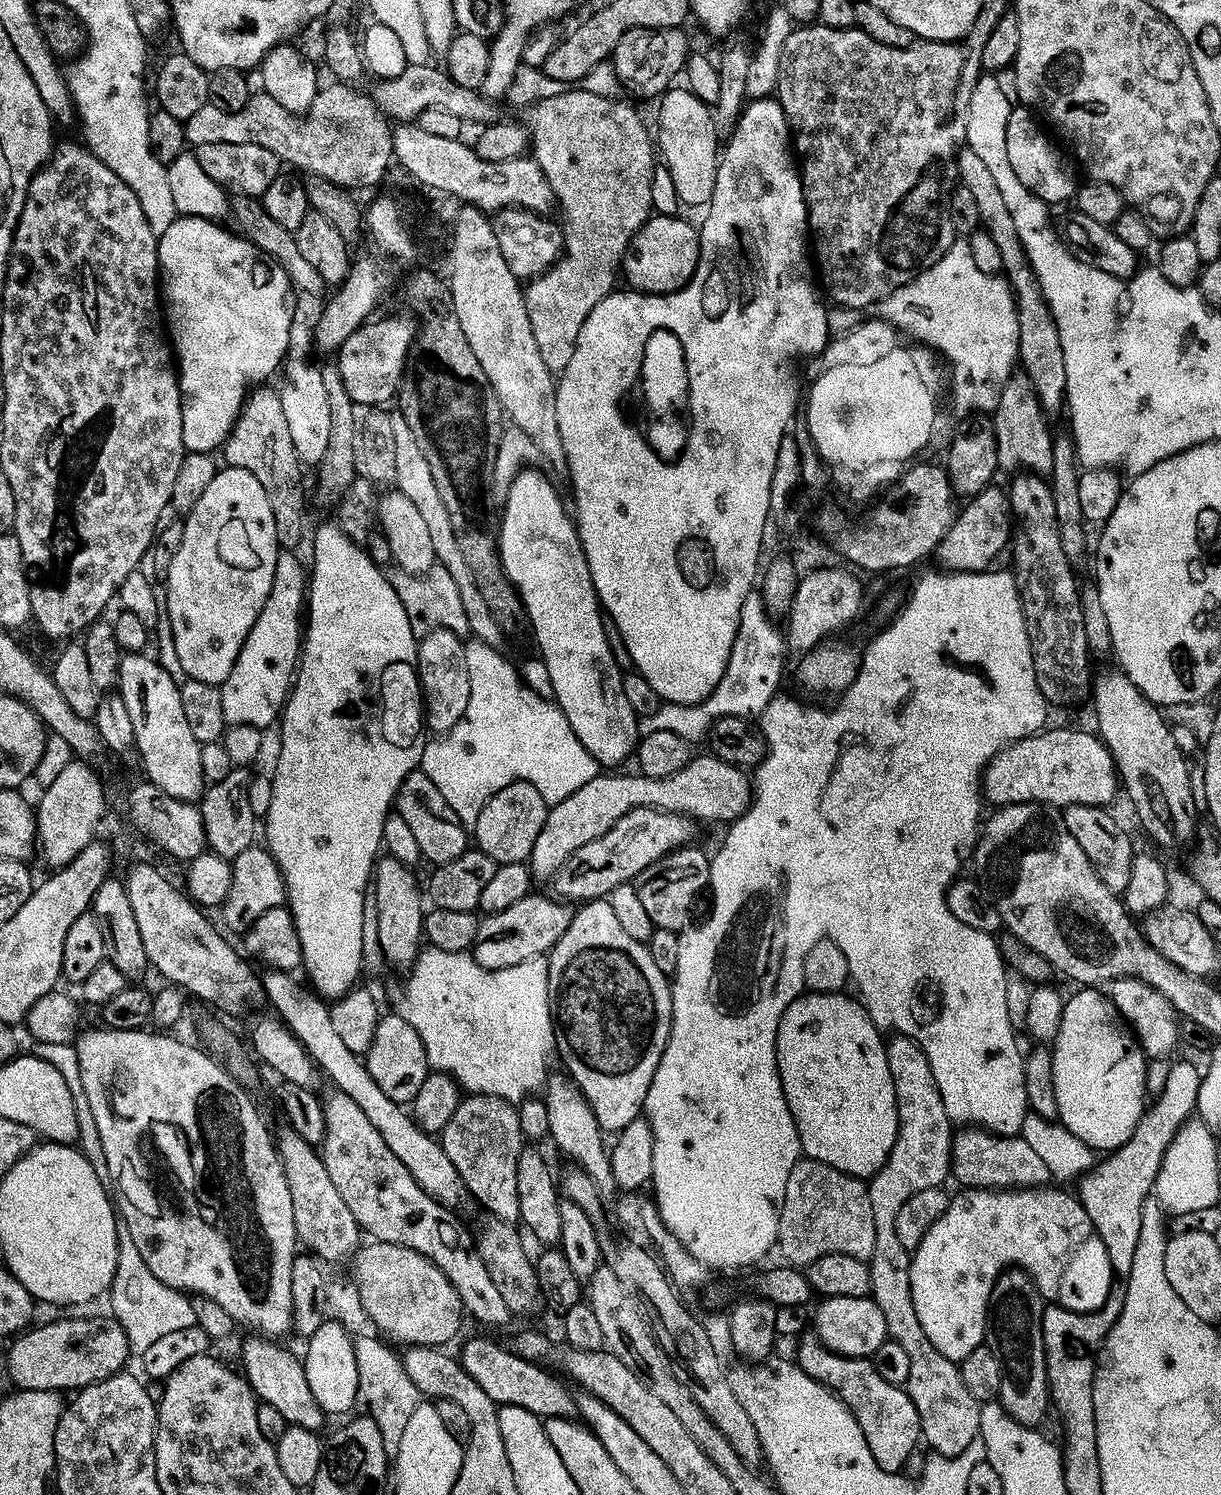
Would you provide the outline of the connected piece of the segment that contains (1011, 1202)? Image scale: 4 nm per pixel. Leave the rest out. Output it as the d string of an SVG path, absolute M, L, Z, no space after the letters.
M1052 1187L1010 1188L1001 1191L1000 1209L996 1212L1000 1229L989 1236L987 1226L980 1224L980 1220L986 1219L996 1208L995 1202L991 1200L991 1196L994 1196L991 1188L960 1190L949 1202L948 1208L946 1204L940 1217L923 1229L924 1237L911 1253L910 1294L914 1298L918 1322L922 1322L926 1338L934 1342L934 1350L959 1362L985 1343L984 1323L988 1320L990 1290L1001 1272L1013 1266L1024 1269L1036 1283L1036 1289L1045 1301L1058 1307L1074 1312L1094 1312L1106 1302L1107 1294L1114 1285L1113 1267L1106 1246L1079 1199L1075 1195L1067 1196L1060 1188Z

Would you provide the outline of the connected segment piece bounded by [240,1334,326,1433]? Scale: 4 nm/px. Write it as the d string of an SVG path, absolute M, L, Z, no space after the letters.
M248 1334L244 1345L240 1348L240 1360L244 1363L242 1375L255 1392L257 1401L269 1404L282 1414L287 1425L302 1426L314 1433L321 1431L326 1420L326 1414L314 1394L310 1390L310 1382L306 1382L304 1361L288 1348L283 1348L280 1342L259 1334Z

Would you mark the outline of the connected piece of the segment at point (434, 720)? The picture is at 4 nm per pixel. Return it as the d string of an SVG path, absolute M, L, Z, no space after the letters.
M439 628L421 637L416 646L416 672L420 675L420 694L424 698L424 722L432 734L449 732L466 714L466 702L470 702L470 670L466 670L466 644L461 635L449 628Z

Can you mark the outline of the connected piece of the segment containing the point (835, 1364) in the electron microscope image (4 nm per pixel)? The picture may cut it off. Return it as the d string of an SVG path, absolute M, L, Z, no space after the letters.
M814 1334L799 1337L795 1363L818 1383L832 1389L843 1400L852 1417L862 1426L866 1442L878 1466L887 1473L898 1474L908 1460L910 1453L917 1451L921 1443L920 1419L914 1402L910 1402L907 1391L901 1385L892 1385L878 1374L873 1361L863 1356L839 1356L831 1352Z

